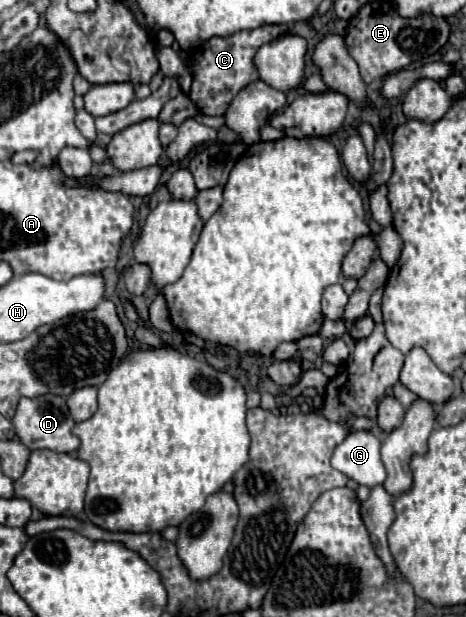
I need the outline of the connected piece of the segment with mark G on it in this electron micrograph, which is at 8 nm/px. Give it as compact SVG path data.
M350 431L334 449L332 467L370 489L386 479L386 469L380 461L380 441L370 431Z

